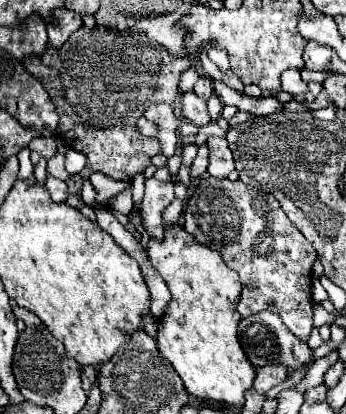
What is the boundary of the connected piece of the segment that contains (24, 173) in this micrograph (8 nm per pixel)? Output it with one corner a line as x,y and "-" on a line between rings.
23,148
23,150
17,154
17,158
19,158
19,164
21,164
17,178
35,182
35,178
33,178
33,164
31,164
31,158
29,158
29,148

